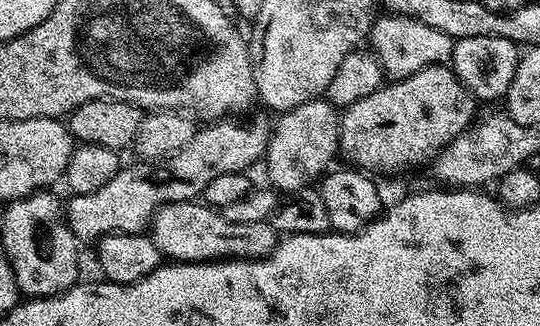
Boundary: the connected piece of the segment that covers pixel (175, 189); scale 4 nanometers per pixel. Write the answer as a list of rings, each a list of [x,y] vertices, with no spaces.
[[[226,118],[216,122],[209,122],[202,130],[194,131],[191,142],[187,142],[185,148],[177,152],[168,153],[164,158],[154,159],[152,162],[137,162],[141,164],[126,163],[111,178],[111,182],[106,182],[104,186],[99,186],[91,194],[70,195],[67,200],[67,223],[69,229],[75,233],[78,241],[96,242],[101,237],[112,232],[135,232],[144,233],[152,225],[153,215],[163,206],[174,204],[175,202],[187,202],[197,200],[219,174],[235,174],[245,172],[253,163],[260,161],[264,157],[265,149],[269,147],[269,137],[271,135],[270,121],[253,120],[250,124],[240,124],[237,118]]]

